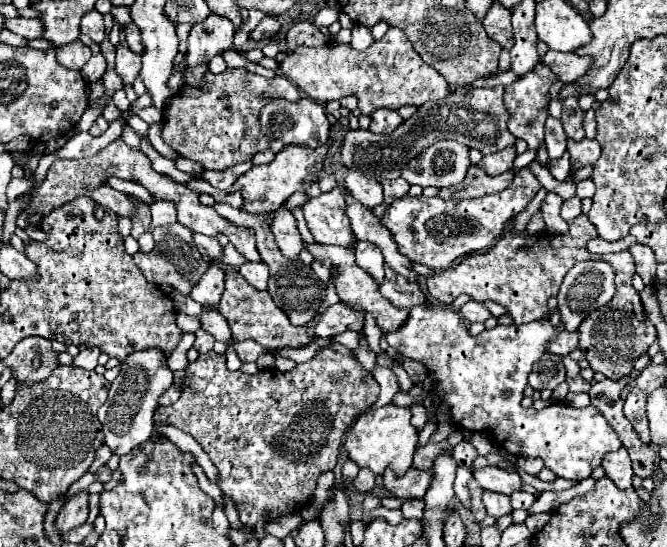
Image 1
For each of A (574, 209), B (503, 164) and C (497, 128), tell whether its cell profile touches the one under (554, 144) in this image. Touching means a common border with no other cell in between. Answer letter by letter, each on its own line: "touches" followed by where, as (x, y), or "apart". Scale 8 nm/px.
A: apart
B: apart
C: apart

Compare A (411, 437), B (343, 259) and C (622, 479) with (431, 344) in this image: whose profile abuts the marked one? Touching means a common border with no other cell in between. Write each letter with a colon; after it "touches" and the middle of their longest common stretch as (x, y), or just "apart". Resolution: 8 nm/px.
A: apart
B: touches (401, 326)
C: touches (608, 453)

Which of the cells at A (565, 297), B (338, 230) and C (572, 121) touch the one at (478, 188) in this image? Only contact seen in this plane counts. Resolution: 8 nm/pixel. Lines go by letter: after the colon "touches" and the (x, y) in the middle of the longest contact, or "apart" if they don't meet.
A: apart
B: apart
C: apart

